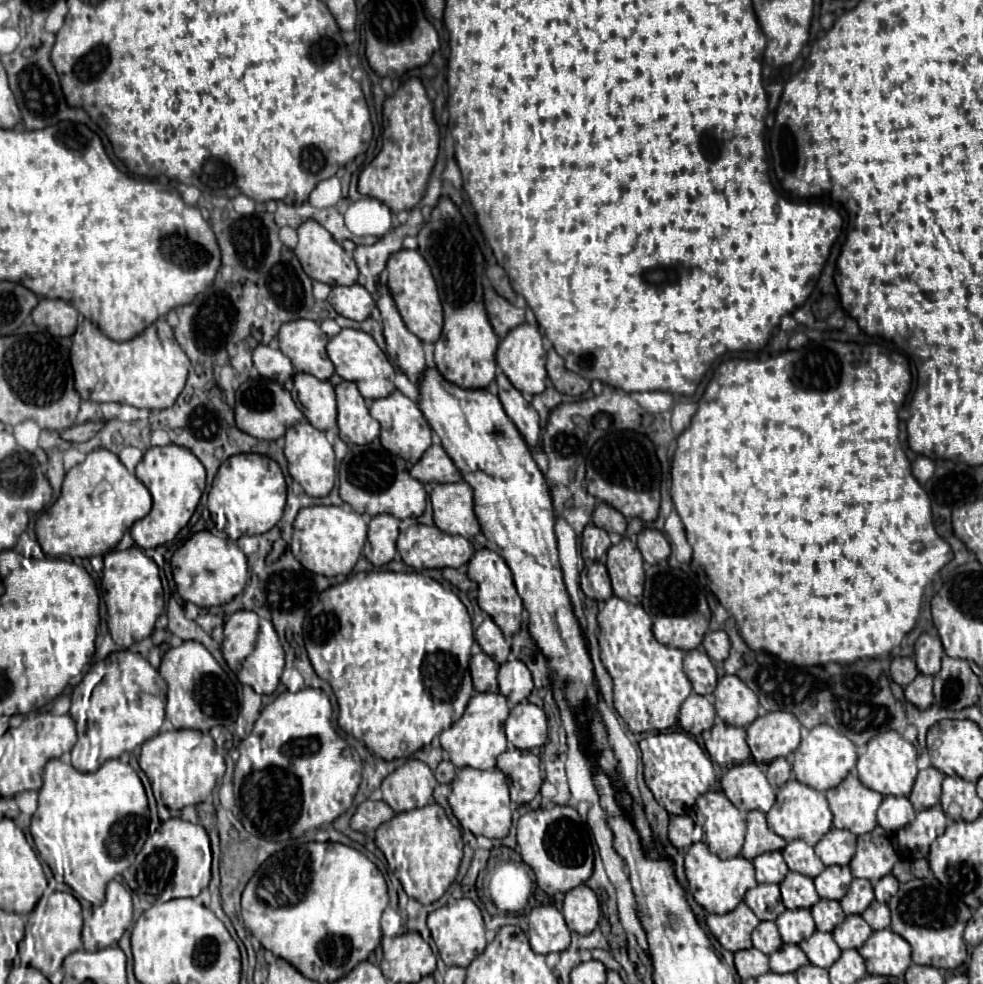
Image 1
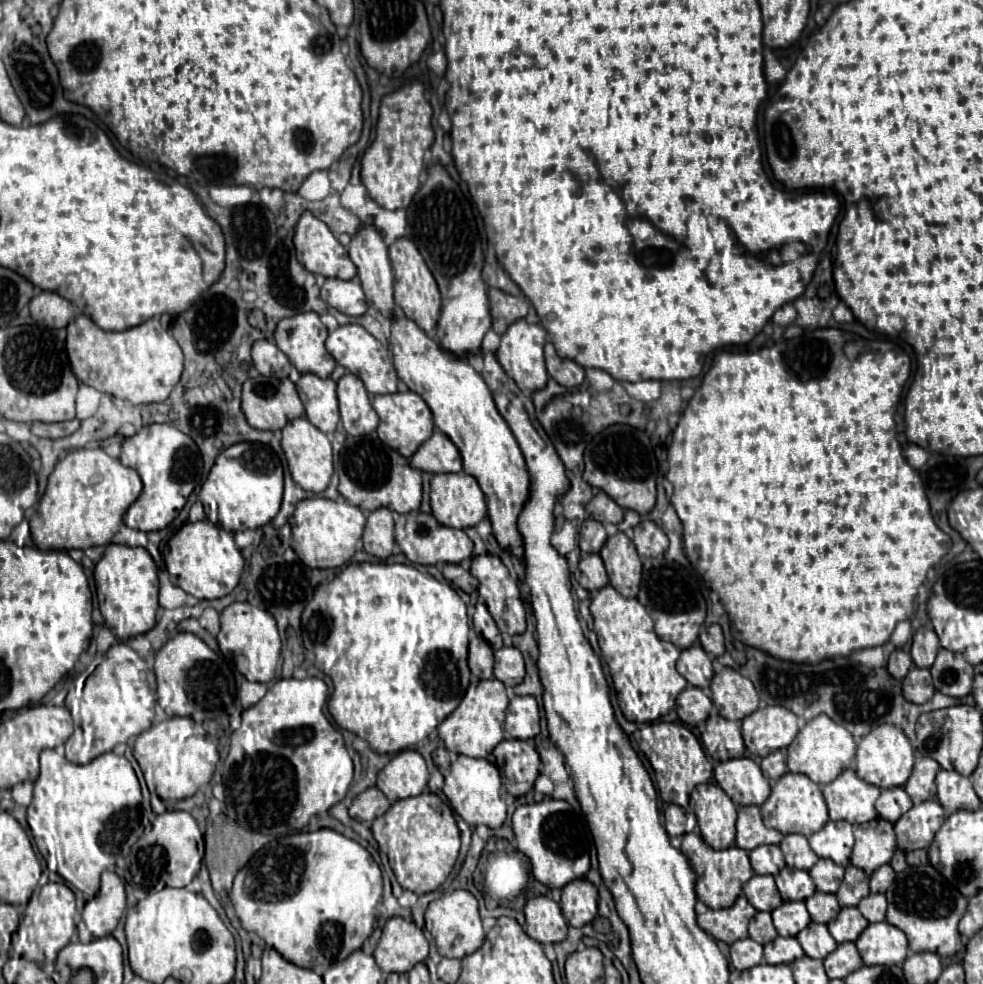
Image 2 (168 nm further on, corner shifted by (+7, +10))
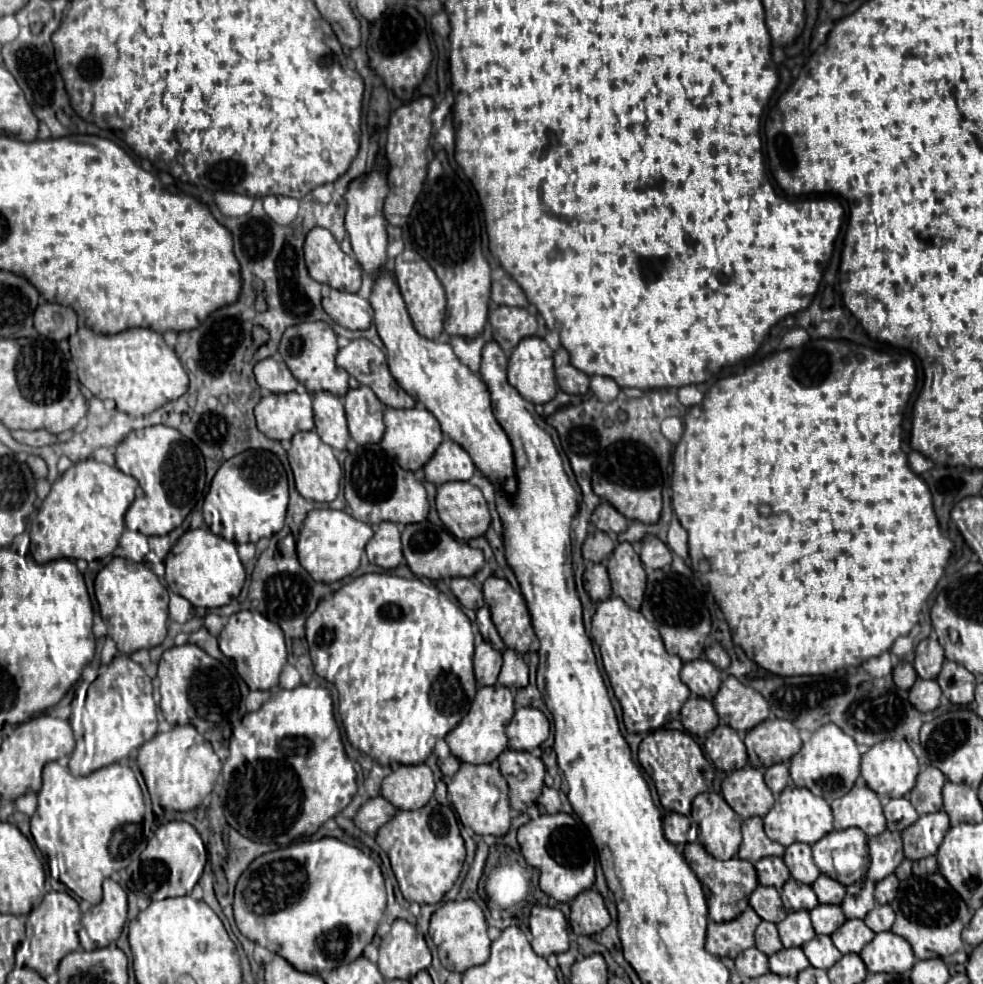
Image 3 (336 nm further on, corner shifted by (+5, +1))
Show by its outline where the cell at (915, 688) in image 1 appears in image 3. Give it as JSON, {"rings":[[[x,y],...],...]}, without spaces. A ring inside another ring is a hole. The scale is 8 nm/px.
{"rings":[[[917,679],[917,683],[909,689],[909,701],[923,713],[937,709],[941,699],[941,687],[937,685],[937,681],[925,681],[925,679]]]}

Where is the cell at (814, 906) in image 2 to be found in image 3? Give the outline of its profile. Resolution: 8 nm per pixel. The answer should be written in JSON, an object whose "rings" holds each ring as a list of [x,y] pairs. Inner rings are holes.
{"rings":[[[817,905],[811,911],[811,921],[817,935],[833,935],[833,931],[837,931],[847,921],[847,917],[843,915],[839,905],[837,907]]]}

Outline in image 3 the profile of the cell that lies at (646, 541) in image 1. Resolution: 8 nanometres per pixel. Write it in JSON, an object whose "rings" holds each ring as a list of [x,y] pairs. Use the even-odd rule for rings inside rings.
{"rings":[[[647,535],[641,541],[641,561],[649,569],[665,569],[671,565],[671,551],[661,539]]]}

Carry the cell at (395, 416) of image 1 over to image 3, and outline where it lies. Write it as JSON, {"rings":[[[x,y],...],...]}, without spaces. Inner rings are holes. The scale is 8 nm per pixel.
{"rings":[[[417,405],[413,409],[391,409],[391,407],[385,409],[385,435],[381,447],[387,451],[387,455],[397,459],[397,463],[401,463],[401,467],[405,467],[407,471],[421,469],[433,457],[441,441],[443,441],[441,427],[433,413],[427,411],[425,407]]]}

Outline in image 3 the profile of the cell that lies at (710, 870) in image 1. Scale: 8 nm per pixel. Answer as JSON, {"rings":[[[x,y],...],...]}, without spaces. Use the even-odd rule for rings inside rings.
{"rings":[[[687,843],[683,855],[703,885],[707,907],[709,907],[709,917],[715,923],[731,921],[737,915],[741,915],[741,911],[745,911],[745,907],[749,905],[749,895],[757,887],[757,873],[755,873],[755,867],[751,861],[743,861],[737,857],[731,857],[727,861],[715,859],[713,855],[709,855],[705,851],[705,847],[701,843]]]}

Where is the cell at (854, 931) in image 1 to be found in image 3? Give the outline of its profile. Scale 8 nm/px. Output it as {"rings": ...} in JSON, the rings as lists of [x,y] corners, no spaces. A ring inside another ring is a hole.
{"rings":[[[849,919],[845,921],[833,935],[833,943],[841,953],[859,953],[875,933],[861,921],[861,919]]]}

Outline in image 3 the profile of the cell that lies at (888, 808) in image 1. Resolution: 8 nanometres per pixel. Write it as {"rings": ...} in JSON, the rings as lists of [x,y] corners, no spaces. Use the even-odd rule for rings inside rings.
{"rings":[[[899,797],[899,799],[889,799],[883,807],[885,817],[887,817],[887,829],[889,831],[903,831],[905,827],[913,825],[919,815],[913,809],[911,801],[907,797]]]}

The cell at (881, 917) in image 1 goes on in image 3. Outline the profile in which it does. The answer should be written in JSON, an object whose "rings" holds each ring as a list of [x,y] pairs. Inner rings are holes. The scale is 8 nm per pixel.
{"rings":[[[875,905],[873,911],[869,911],[869,915],[865,917],[865,923],[871,931],[881,933],[881,931],[889,931],[891,925],[895,921],[895,913],[891,909],[891,905]]]}

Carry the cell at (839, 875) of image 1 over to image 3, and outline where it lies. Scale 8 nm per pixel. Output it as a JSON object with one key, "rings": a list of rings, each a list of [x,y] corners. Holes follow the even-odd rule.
{"rings":[[[819,875],[811,887],[813,887],[819,903],[839,905],[845,897],[845,887],[841,883],[837,883],[835,879],[829,879],[827,875]]]}

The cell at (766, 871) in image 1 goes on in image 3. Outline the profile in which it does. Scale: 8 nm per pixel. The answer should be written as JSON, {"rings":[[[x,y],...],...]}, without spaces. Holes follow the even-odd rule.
{"rings":[[[765,857],[755,863],[757,877],[761,885],[771,885],[775,889],[781,889],[785,881],[789,879],[789,869],[785,867],[781,857]]]}

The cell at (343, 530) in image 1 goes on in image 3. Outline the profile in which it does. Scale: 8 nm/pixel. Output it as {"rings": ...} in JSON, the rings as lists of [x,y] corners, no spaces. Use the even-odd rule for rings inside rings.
{"rings":[[[315,509],[307,515],[303,529],[297,539],[297,555],[299,563],[309,571],[315,581],[335,583],[343,577],[349,577],[361,561],[367,541],[373,537],[373,529],[367,523],[353,519],[345,511],[333,509]]]}

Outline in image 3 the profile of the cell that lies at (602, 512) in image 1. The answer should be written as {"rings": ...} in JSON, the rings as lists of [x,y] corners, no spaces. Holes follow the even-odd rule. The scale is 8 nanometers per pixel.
{"rings":[[[601,501],[591,515],[591,523],[605,533],[623,533],[627,529],[627,519],[607,501]]]}

